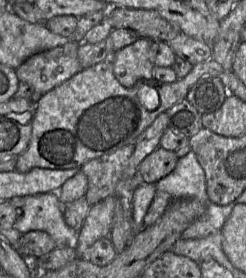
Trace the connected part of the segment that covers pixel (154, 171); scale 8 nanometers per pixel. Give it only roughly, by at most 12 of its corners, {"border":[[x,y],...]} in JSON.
{"border":[[158,147],[140,163],[138,178],[155,184],[174,170],[174,151]]}

